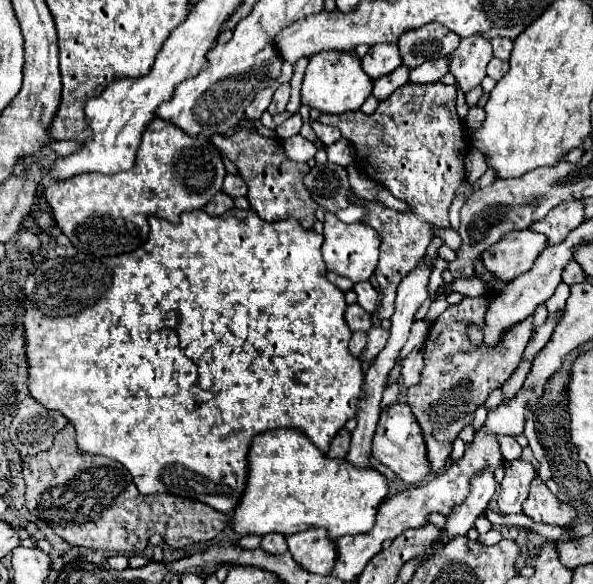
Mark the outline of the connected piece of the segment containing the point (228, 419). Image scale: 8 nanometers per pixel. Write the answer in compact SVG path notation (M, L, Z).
M203 209L187 211L181 215L179 223L163 221L161 217L149 217L149 239L143 247L133 253L123 253L115 257L101 257L101 265L93 267L91 261L85 261L85 267L71 269L73 259L69 257L51 257L37 265L25 281L25 353L27 353L27 389L29 395L61 413L75 427L75 441L83 453L103 455L119 461L131 475L143 495L153 493L171 493L187 499L201 501L221 513L231 513L245 489L247 479L247 451L251 439L269 429L297 429L305 433L317 449L323 453L329 451L329 443L335 433L345 425L347 419L355 417L357 401L363 397L363 371L357 357L347 349L351 339L351 329L345 323L345 297L339 287L325 279L325 263L321 257L323 235L315 231L299 229L295 219L283 221L263 221L255 211L231 209L223 217L209 217Z

